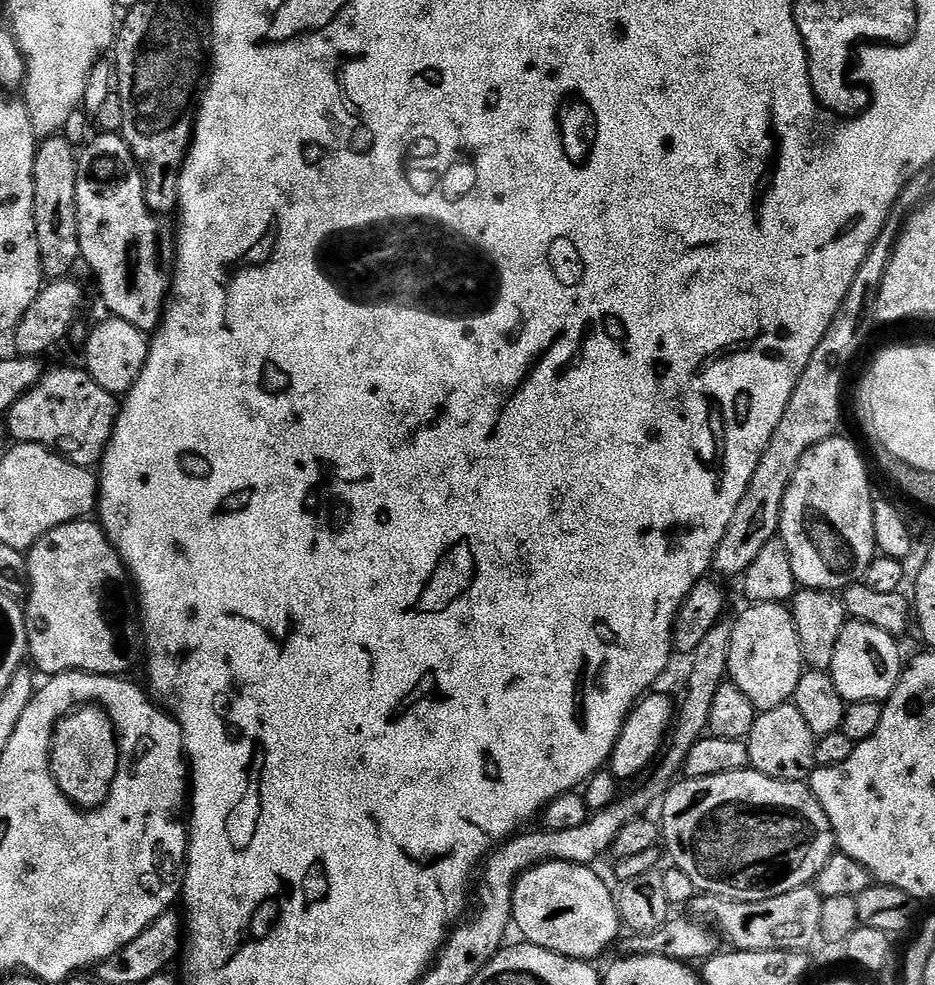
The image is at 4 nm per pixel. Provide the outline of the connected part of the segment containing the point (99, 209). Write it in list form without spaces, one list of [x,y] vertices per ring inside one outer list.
[[[104,132],[87,145],[86,174],[78,178],[78,238],[83,263],[96,275],[100,296],[111,315],[138,326],[146,334],[155,333],[164,318],[164,309],[172,290],[176,263],[176,241],[173,233],[160,232],[161,217],[146,206],[144,177],[138,174],[136,159],[123,135]]]

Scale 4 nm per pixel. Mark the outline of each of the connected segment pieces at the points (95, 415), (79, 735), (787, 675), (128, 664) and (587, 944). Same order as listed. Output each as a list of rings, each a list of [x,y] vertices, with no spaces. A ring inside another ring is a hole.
[[[83,367],[52,368],[6,413],[8,435],[16,444],[41,444],[80,468],[95,469],[112,441],[121,401],[111,396]]]
[[[87,705],[60,720],[51,746],[51,768],[59,788],[72,804],[91,811],[105,803],[113,792],[120,759],[119,741],[112,719],[103,708]]]
[[[754,604],[745,609],[732,624],[728,674],[731,683],[736,684],[738,690],[750,698],[757,713],[761,713],[791,701],[806,665],[794,618],[785,605]]]
[[[92,518],[72,520],[38,538],[38,542],[27,549],[26,555],[30,582],[23,609],[28,656],[33,660],[35,671],[44,672],[45,677],[63,672],[127,677],[128,671],[142,660],[142,620],[138,615],[138,597],[128,569],[104,529]],[[104,600],[108,603],[108,620],[104,617]]]
[[[551,860],[523,872],[512,891],[512,924],[529,944],[575,960],[596,959],[622,936],[620,905],[595,867]]]

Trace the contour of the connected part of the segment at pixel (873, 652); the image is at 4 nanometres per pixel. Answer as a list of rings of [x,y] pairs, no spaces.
[[[852,620],[842,630],[842,638],[838,638],[838,650],[834,650],[834,662],[830,674],[834,678],[834,686],[838,686],[838,694],[846,702],[866,702],[874,700],[883,702],[887,700],[896,688],[902,671],[902,660],[900,664],[900,648],[897,637],[891,636],[886,630],[878,630],[878,626],[870,626],[861,620]]]

